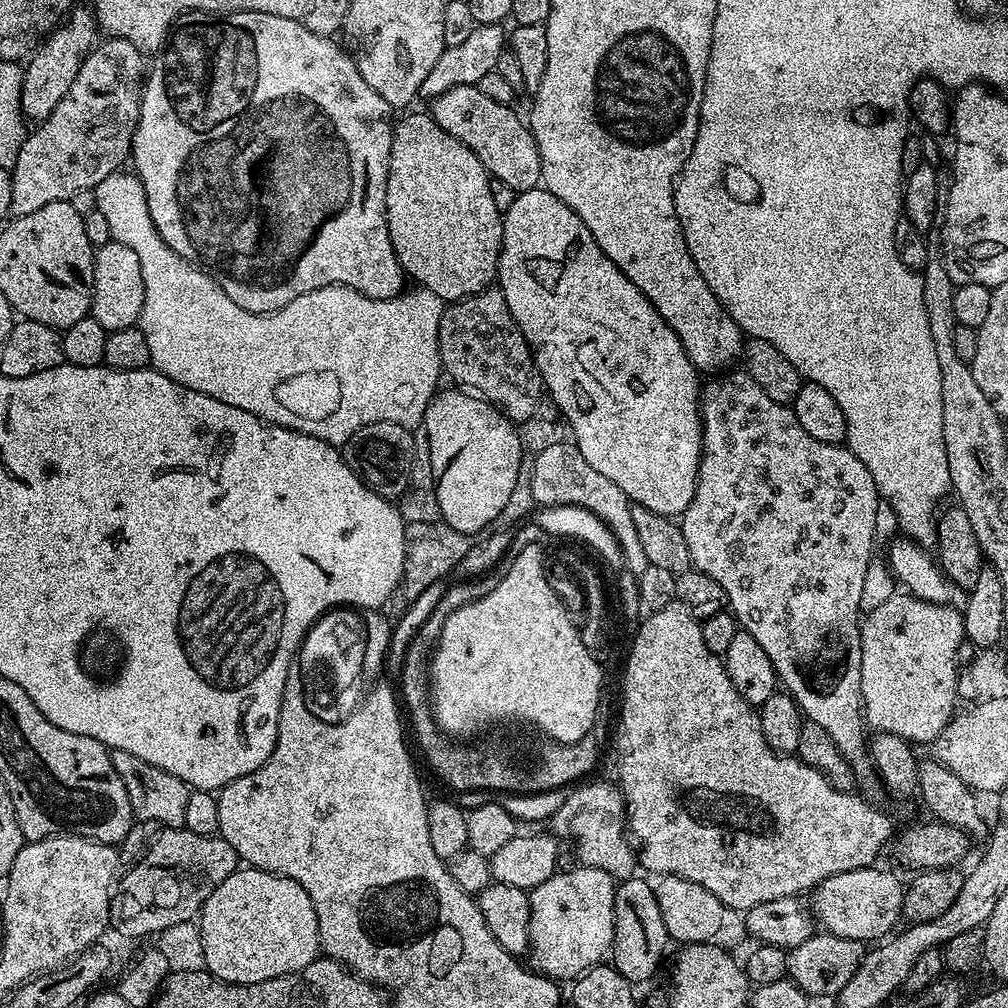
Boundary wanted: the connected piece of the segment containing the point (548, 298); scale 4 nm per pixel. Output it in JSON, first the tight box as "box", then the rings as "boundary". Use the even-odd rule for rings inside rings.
{"box":[498,186,702,518],"boundary":[[[537,186],[531,188],[529,192],[517,194],[514,198],[514,206],[510,206],[510,210],[503,213],[503,217],[504,241],[500,251],[498,286],[506,298],[506,306],[514,318],[518,330],[522,330],[526,342],[534,353],[536,369],[540,371],[540,379],[547,395],[557,404],[559,415],[564,420],[568,419],[568,424],[572,427],[573,437],[571,436],[571,439],[576,448],[582,454],[582,458],[586,458],[586,462],[590,462],[590,466],[594,466],[594,470],[606,474],[606,478],[610,478],[610,482],[622,486],[622,490],[633,504],[641,504],[658,515],[669,518],[679,517],[690,506],[696,493],[696,481],[700,475],[702,380],[699,380],[701,377],[698,375],[698,369],[690,362],[678,334],[665,322],[662,314],[658,314],[658,310],[648,301],[646,294],[642,294],[642,290],[638,290],[638,286],[634,286],[634,282],[630,282],[630,278],[626,278],[626,274],[622,274],[622,270],[618,270],[618,266],[614,266],[614,262],[610,262],[610,258],[606,258],[606,254],[598,246],[598,242],[594,242],[590,230],[586,230],[582,218],[578,218],[578,214],[574,214],[574,210],[570,210],[570,206],[566,206],[566,202],[562,202],[557,196],[550,194],[547,188]]]}

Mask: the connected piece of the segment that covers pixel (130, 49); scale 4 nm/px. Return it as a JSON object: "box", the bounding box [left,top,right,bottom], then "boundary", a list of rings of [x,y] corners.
{"box":[12,38,146,217],"boundary":[[[115,38],[105,39],[97,43],[82,62],[74,82],[70,82],[70,90],[54,106],[47,120],[41,120],[36,128],[27,133],[24,144],[18,150],[18,158],[12,165],[12,210],[13,217],[34,214],[34,210],[42,210],[42,206],[50,206],[50,202],[70,200],[78,190],[95,189],[102,178],[117,171],[123,160],[129,159],[132,150],[132,139],[140,117],[140,99],[144,97],[144,81],[146,79],[145,53],[137,50],[130,42]]]}

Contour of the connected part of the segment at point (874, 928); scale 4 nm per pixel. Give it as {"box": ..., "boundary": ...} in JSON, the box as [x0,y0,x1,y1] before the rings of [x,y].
{"box":[810,866,905,942],"boundary":[[[880,866],[855,868],[829,876],[817,884],[812,896],[810,912],[825,933],[861,942],[879,941],[893,931],[896,919],[901,919],[904,911],[905,885],[892,872],[883,872]]]}

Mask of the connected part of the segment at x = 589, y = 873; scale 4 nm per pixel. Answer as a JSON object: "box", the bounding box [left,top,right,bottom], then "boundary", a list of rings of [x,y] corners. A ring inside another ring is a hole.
{"box":[528,866,617,982],"boundary":[[[575,866],[569,872],[558,870],[546,882],[531,889],[530,930],[528,946],[530,949],[531,967],[541,976],[549,977],[557,982],[575,981],[576,977],[601,963],[611,953],[614,938],[614,894],[617,881],[613,880],[606,870],[598,870],[587,866]]]}

